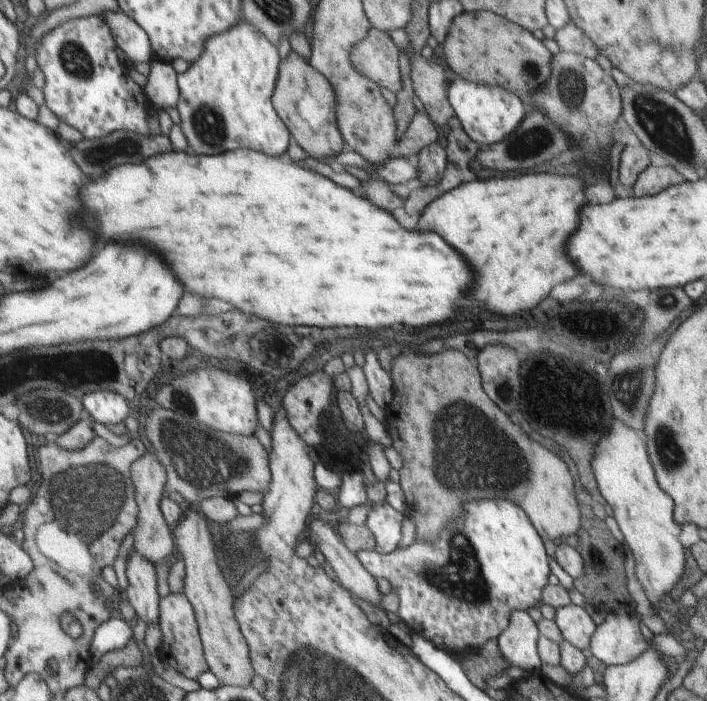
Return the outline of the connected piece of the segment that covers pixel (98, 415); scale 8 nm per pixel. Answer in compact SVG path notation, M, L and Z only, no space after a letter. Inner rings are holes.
M99 390L86 394L82 399L86 411L95 421L116 430L120 430L127 416L131 416L129 400L111 390Z

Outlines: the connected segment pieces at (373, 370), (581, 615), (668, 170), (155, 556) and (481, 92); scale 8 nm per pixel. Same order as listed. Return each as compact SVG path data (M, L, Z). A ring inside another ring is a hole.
M368 348L364 354L362 371L368 386L369 396L379 408L385 410L392 399L392 380L390 375L381 368L381 364L377 360L377 352L371 348Z
M569 603L555 609L554 623L557 625L563 639L574 645L580 651L589 648L589 643L595 624L589 614L581 606Z
M658 162L644 168L633 182L631 192L635 197L645 197L657 194L673 184L681 184L684 178L673 168Z
M153 450L136 460L132 468L132 479L135 480L137 504L139 504L139 520L135 528L133 549L153 564L176 556L174 529L167 524L161 510L168 476L167 468L161 464L161 460Z
M459 76L447 84L445 94L463 132L478 147L486 148L505 139L515 131L515 128L519 127L526 116L521 100L513 92L503 90L501 86L473 84L473 82L461 80Z

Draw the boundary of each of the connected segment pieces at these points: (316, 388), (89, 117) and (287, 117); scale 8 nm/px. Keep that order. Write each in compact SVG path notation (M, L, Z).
M318 369L312 374L300 378L297 384L293 384L285 398L283 398L283 410L287 416L287 422L291 428L295 428L295 434L307 444L316 448L323 441L321 436L321 418L327 414L331 406L331 392L333 382L329 376Z
M67 15L63 22L56 26L34 46L41 72L45 75L43 88L46 105L55 112L61 121L79 130L85 138L103 138L111 132L126 130L149 135L149 117L153 109L149 104L145 88L141 88L129 76L129 70L123 65L117 52L116 38L111 32L107 21L100 15L77 17Z
M292 49L281 60L281 64L278 64L275 90L270 101L279 120L285 124L289 134L307 156L322 161L345 149L340 126L336 124L335 95L330 81L315 68L311 68L308 60L303 60Z

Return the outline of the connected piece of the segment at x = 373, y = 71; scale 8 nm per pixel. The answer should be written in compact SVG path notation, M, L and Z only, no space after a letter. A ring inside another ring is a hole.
M370 27L365 38L361 42L357 42L354 48L351 48L350 61L351 66L355 66L361 76L369 78L375 84L383 87L389 82L393 86L399 86L401 74L399 74L399 66L397 66L397 48L393 46L393 42L389 40L386 32Z

